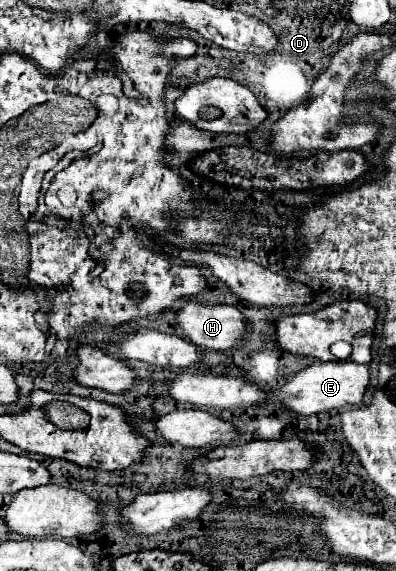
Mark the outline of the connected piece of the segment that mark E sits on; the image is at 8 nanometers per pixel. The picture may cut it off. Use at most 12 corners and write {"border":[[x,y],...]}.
{"border":[[317,362],[277,398],[297,414],[363,404],[369,368]]}

